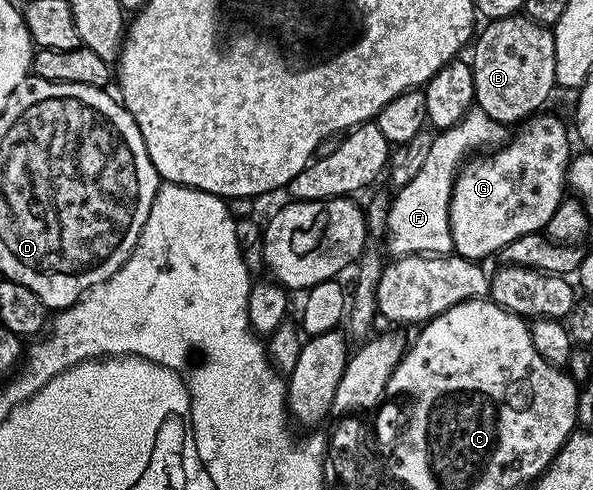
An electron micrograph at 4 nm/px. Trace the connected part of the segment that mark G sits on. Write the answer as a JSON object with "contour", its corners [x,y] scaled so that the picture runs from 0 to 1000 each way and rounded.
{"contour":[[[904,231],[895,237],[875,261],[877,267],[862,278],[848,298],[835,302],[818,324],[803,327],[796,320],[788,327],[769,351],[769,361],[764,369],[762,400],[757,406],[757,471],[762,486],[762,512],[776,520],[781,529],[798,533],[816,533],[821,520],[835,522],[853,500],[860,500],[860,492],[867,492],[882,480],[892,480],[902,471],[916,473],[924,461],[927,443],[934,443],[934,427],[941,427],[944,408],[954,398],[954,367],[958,363],[958,335],[961,331],[961,306],[958,308],[958,267],[961,276],[961,259],[949,251],[938,235],[917,235],[919,231]]]}

